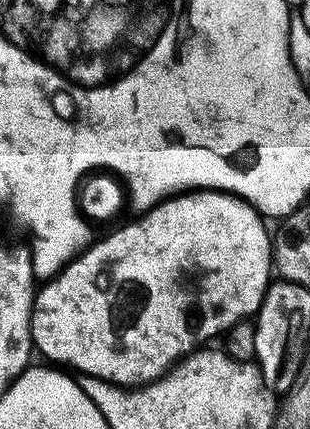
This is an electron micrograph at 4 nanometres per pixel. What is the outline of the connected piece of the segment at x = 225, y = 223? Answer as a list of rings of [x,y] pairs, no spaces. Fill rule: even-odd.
[[[187,191],[181,195],[167,197],[153,209],[143,212],[139,221],[130,221],[123,229],[107,235],[103,241],[95,240],[93,244],[82,250],[58,272],[46,285],[34,294],[34,305],[30,309],[30,339],[35,350],[38,349],[47,357],[47,362],[58,367],[79,369],[79,374],[98,377],[109,381],[111,385],[121,387],[143,387],[157,381],[163,374],[170,372],[183,358],[205,346],[213,337],[221,338],[223,334],[240,321],[257,314],[262,306],[266,288],[272,284],[272,233],[266,230],[267,222],[261,213],[235,197],[233,193],[221,191]]]

